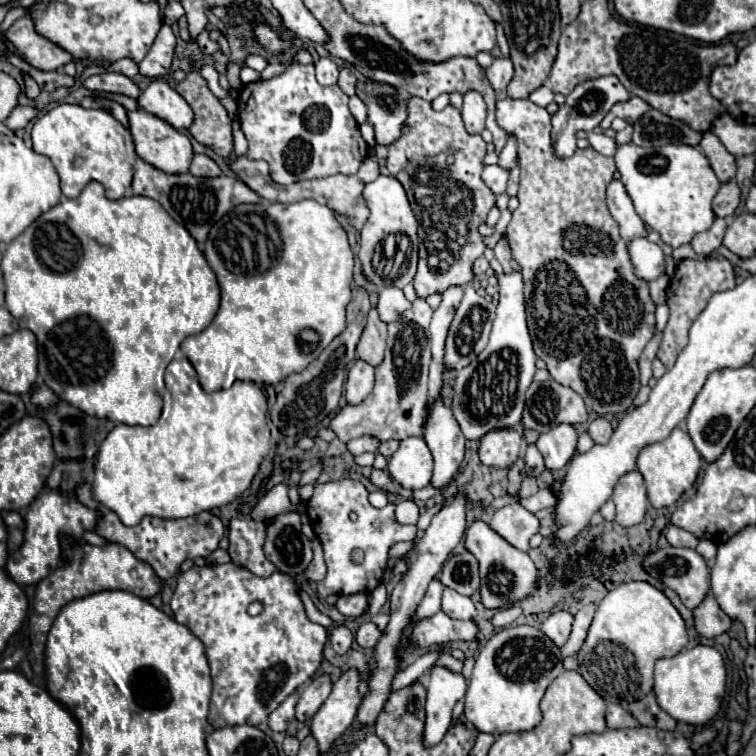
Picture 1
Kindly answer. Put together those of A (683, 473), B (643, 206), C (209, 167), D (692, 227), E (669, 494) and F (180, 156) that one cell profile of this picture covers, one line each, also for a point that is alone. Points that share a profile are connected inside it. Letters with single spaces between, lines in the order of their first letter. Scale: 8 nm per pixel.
A E
B D
C
F

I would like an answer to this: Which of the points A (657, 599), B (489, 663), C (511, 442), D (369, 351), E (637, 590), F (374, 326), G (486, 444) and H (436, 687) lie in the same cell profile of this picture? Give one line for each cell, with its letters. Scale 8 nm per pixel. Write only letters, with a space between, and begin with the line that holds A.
A E
B
C G
D F
H

